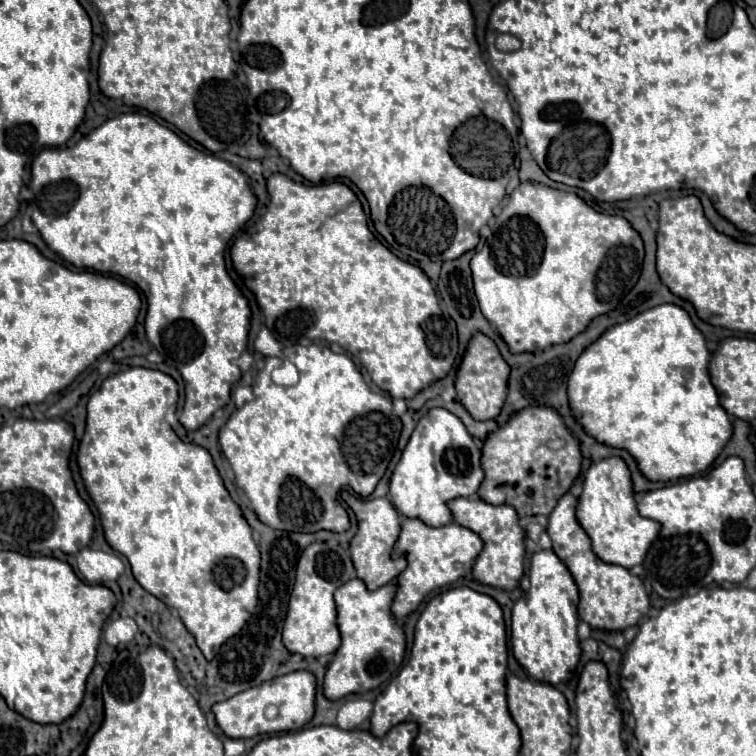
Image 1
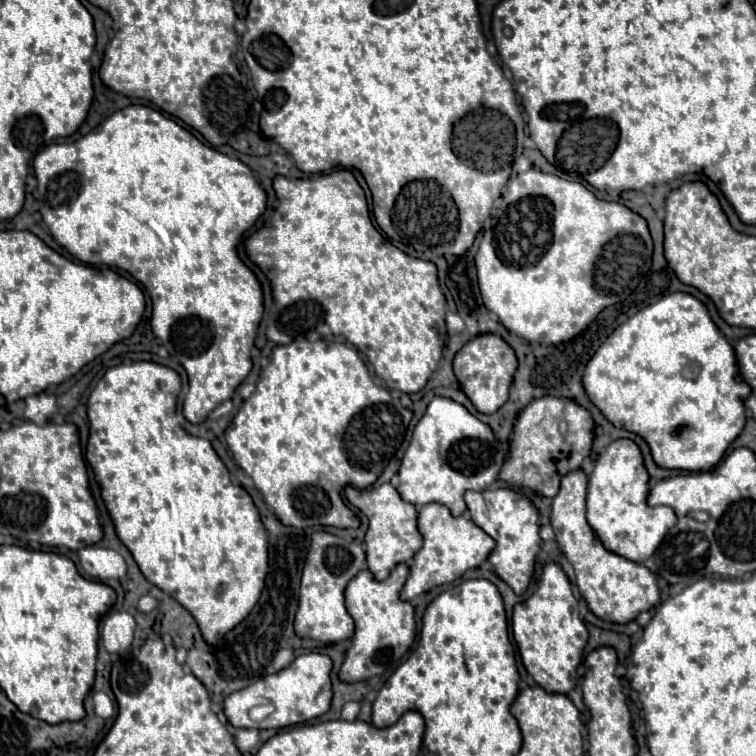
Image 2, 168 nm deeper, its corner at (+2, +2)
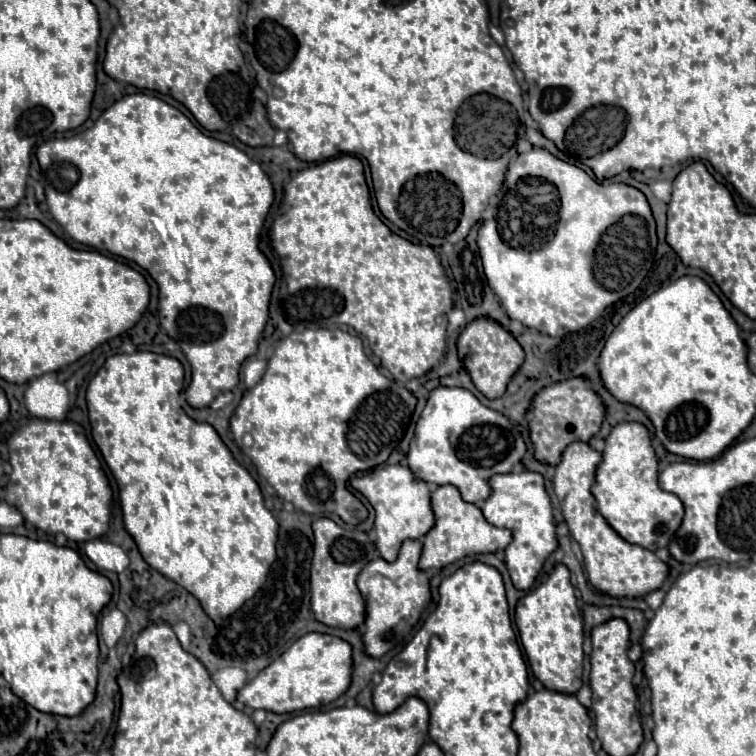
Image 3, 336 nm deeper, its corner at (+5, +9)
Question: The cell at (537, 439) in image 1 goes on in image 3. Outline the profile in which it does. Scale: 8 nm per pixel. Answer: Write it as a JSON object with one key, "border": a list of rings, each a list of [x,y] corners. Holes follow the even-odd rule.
{"border":[[[582,377],[566,379],[562,383],[544,387],[532,401],[534,417],[530,419],[530,439],[536,447],[536,459],[556,465],[566,445],[570,445],[572,441],[590,441],[590,437],[600,431],[604,413],[606,409],[600,395]]]}

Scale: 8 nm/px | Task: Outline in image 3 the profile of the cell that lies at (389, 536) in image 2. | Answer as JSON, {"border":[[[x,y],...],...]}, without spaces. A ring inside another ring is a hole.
{"border":[[[384,465],[352,477],[352,487],[360,491],[376,511],[376,547],[386,561],[394,561],[400,545],[406,539],[422,539],[434,525],[436,517],[430,503],[430,487],[426,481],[416,479],[406,465]]]}

